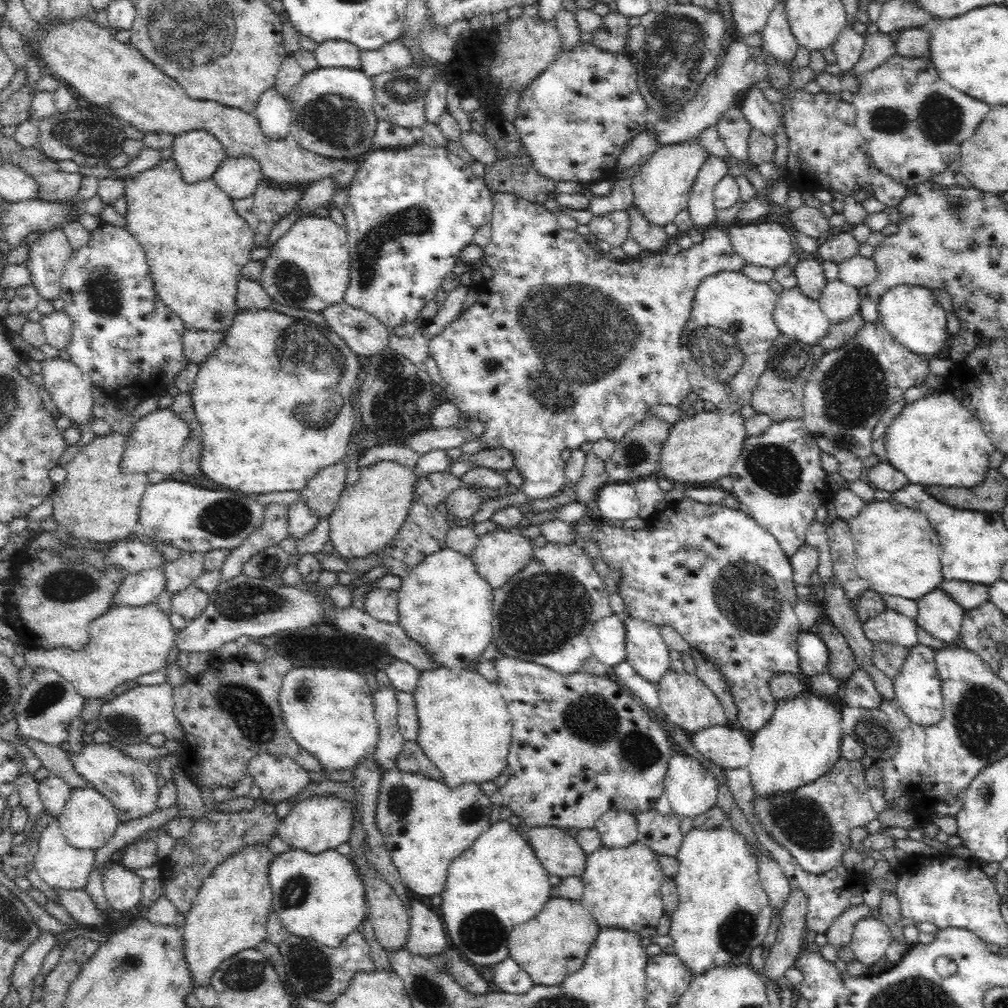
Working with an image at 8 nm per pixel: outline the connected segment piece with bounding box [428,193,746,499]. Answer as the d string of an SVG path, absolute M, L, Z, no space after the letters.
M495 193L493 195L494 208L491 221L491 239L483 246L481 262L492 269L494 273L490 279L485 279L475 285L477 294L475 303L460 314L446 326L439 335L428 342L428 354L431 354L439 367L444 380L441 394L445 399L451 400L462 414L475 417L484 424L484 431L476 439L484 449L504 448L514 458L514 467L524 479L521 492L528 499L542 499L554 496L565 482L565 472L560 458L562 450L572 450L580 447L583 442L594 442L600 439L610 439L617 443L625 436L633 424L640 423L642 419L649 418L650 404L659 402L672 404L684 408L684 400L691 392L687 379L686 369L682 364L681 334L689 319L693 298L698 285L707 276L722 271L738 272L744 268L746 261L734 252L729 237L723 227L708 230L701 239L694 242L688 249L670 255L657 255L646 253L640 257L617 260L611 262L602 257L601 252L596 254L590 250L586 238L575 229L563 229L556 223L557 215L550 212L545 204L534 204L518 198L513 194Z

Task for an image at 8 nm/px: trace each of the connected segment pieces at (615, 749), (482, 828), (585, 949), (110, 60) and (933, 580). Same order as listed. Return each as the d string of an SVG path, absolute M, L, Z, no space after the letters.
M504 656L498 658L494 666L498 669L500 680L496 683L506 684L506 704L512 719L512 740L510 752L507 756L506 772L510 774L509 781L499 789L502 794L502 805L508 805L511 812L519 816L519 823L515 828L524 833L532 827L555 826L565 830L578 828L578 830L589 829L595 826L600 817L610 810L621 809L622 812L629 812L637 815L640 812L650 812L656 806L656 800L662 796L665 788L665 776L670 764L670 758L674 748L671 740L668 740L666 732L660 728L660 722L654 722L654 715L643 706L640 708L641 701L636 702L632 694L626 694L622 688L616 686L616 681L612 682L606 676L596 676L584 673L582 670L562 676L561 673L554 672L549 668L544 668L533 661L518 660L516 657Z
M387 770L380 782L376 825L382 833L390 858L412 897L431 897L442 892L449 864L460 852L470 848L471 844L474 844L474 841L491 826L491 807L488 795L480 791L478 784L468 782L458 788L448 788L441 780L432 780L419 773Z
M552 897L546 902L546 908L534 920L528 920L526 924L520 924L508 938L509 958L518 966L522 966L534 985L542 987L558 986L570 976L570 972L577 972L586 963L590 948L593 948L594 938L598 934L598 926L594 920L594 913L590 912L581 901L570 900L562 897Z
M86 20L63 22L62 25L51 26L45 32L50 32L48 38L40 38L40 56L44 64L56 74L56 78L62 78L68 82L68 86L76 88L84 98L96 104L100 108L112 112L118 119L128 123L134 130L145 134L168 134L173 137L181 136L183 133L194 130L202 130L210 133L225 149L225 156L230 157L253 157L261 168L264 179L276 184L293 184L293 186L308 186L329 178L333 182L335 190L346 190L354 180L357 173L358 160L345 161L342 159L329 159L318 156L309 150L302 148L298 141L290 134L282 140L266 139L258 121L253 115L242 112L240 108L230 108L223 104L210 100L196 100L190 98L180 83L163 74L154 64L146 60L140 52L130 44L122 44L110 36L110 30L94 26Z
M874 500L851 518L849 524L856 548L855 571L872 582L872 588L880 595L918 601L929 592L940 589L944 581L940 572L940 542L922 514L897 501Z

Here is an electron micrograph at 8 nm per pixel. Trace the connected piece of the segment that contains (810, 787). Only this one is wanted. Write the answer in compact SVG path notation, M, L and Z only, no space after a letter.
M841 758L824 776L820 776L812 784L803 785L802 788L796 788L794 792L780 796L755 798L754 811L762 821L762 827L766 827L770 838L790 851L806 872L824 874L842 865L844 854L854 846L850 839L850 831L853 828L864 827L878 812L887 808L884 795L865 783L865 769L861 759Z

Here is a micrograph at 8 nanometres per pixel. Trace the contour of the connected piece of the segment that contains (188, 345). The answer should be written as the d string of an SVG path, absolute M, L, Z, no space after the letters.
M185 330L182 337L183 355L190 364L202 364L222 342L225 332Z

